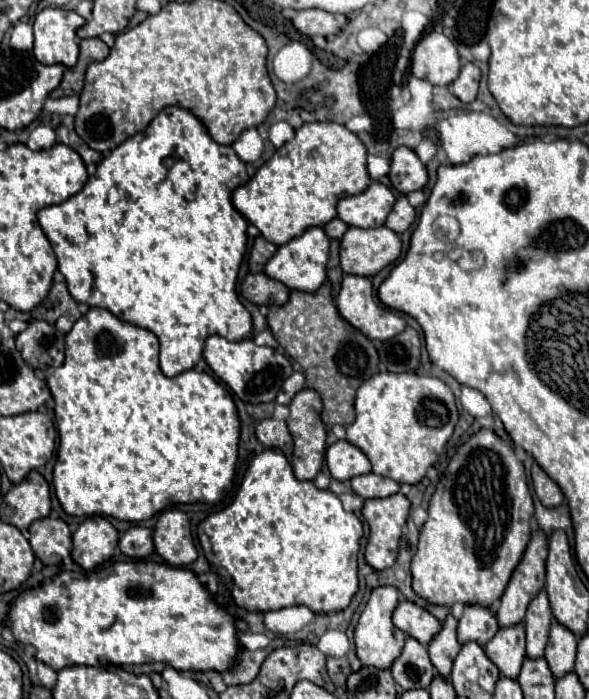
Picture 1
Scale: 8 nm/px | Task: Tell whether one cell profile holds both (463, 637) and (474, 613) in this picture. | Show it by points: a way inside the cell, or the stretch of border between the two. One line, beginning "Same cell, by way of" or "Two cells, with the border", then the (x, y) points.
Same cell, by way of (468, 632)

